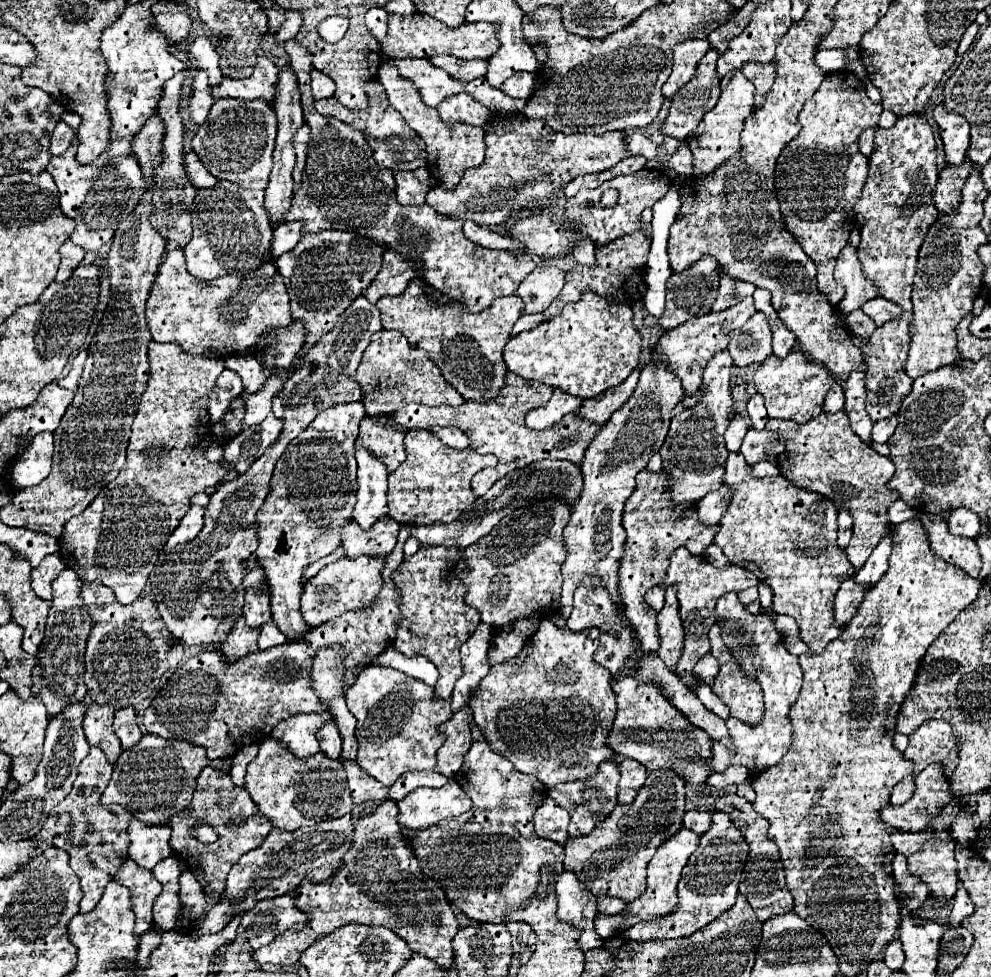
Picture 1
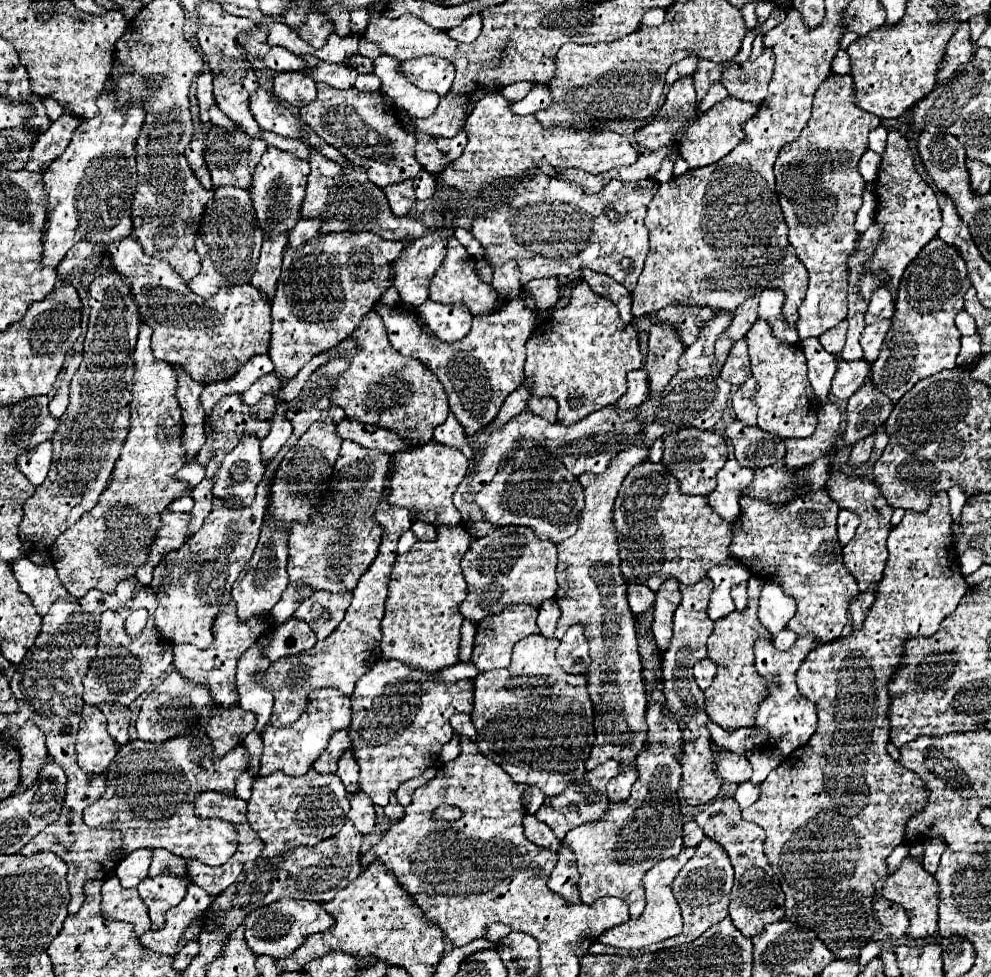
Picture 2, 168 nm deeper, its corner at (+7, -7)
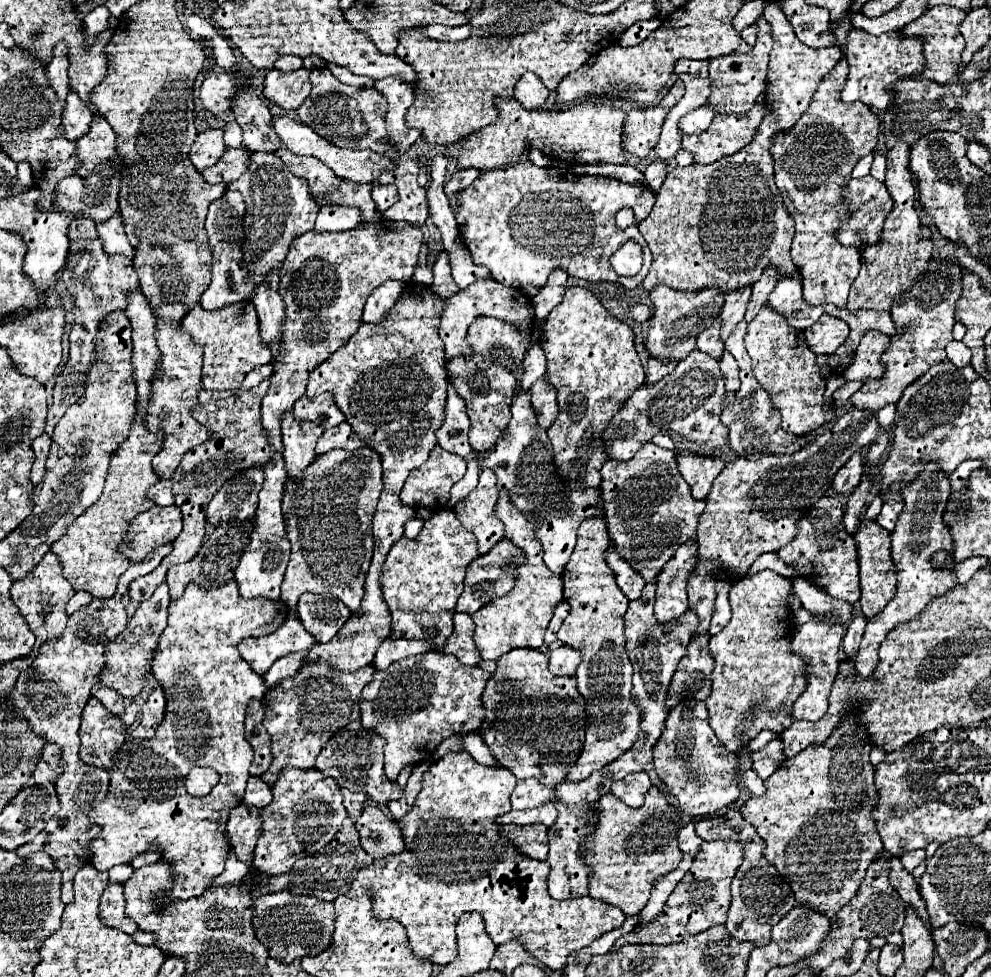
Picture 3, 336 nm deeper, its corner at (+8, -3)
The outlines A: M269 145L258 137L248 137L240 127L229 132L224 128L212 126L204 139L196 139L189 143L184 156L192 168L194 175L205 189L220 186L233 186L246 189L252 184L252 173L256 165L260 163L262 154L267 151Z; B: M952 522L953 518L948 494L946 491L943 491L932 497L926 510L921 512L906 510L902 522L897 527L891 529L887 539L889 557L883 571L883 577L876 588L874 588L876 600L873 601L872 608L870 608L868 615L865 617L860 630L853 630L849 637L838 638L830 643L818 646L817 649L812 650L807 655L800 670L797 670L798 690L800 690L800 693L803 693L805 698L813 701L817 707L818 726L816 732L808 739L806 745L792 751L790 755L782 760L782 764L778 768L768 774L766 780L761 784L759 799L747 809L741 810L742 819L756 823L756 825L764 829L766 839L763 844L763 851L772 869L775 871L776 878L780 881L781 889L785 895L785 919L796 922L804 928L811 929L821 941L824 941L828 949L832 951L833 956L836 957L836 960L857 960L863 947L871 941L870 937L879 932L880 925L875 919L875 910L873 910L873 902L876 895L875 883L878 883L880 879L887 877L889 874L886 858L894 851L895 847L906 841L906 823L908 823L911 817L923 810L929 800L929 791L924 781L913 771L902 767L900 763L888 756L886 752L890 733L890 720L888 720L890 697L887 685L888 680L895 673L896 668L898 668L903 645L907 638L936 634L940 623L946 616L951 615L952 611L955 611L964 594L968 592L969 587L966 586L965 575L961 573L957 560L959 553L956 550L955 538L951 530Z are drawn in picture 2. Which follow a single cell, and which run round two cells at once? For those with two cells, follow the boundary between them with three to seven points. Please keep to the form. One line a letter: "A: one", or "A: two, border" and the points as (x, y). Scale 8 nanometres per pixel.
A: two, border (204, 139), (203, 158), (213, 187)
B: one

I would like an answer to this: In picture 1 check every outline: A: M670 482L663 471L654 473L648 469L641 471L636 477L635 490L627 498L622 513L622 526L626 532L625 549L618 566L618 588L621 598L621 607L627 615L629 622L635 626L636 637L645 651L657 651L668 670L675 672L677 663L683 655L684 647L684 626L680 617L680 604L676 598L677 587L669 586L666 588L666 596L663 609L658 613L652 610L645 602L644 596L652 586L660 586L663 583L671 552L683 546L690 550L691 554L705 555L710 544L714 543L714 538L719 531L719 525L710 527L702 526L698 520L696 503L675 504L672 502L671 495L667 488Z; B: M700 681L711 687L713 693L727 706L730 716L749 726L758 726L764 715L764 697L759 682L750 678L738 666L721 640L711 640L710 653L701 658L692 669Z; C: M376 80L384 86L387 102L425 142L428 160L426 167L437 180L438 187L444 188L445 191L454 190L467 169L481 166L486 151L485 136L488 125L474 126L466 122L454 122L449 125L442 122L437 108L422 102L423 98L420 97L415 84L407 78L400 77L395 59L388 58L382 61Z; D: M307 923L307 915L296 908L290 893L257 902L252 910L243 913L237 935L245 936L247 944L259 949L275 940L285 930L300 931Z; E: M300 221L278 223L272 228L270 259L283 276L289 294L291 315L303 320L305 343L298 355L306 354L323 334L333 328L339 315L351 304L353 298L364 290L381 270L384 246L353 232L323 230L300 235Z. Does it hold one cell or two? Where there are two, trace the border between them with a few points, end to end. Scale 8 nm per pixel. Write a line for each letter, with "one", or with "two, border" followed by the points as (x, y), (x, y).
A: two, border (657, 613), (655, 620), (659, 645), (655, 650)
B: two, border (711, 653), (719, 664), (719, 669), (710, 686)
C: one
D: one
E: two, border (301, 236), (295, 245), (281, 253), (274, 261)

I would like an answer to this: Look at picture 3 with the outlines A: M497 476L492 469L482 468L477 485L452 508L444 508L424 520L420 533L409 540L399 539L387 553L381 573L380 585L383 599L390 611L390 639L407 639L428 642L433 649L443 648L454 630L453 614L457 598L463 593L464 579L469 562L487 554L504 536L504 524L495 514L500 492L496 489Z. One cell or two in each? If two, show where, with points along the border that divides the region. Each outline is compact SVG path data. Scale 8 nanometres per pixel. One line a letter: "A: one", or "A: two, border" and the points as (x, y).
A: two, border (452, 508), (456, 518), (474, 535), (479, 555)

